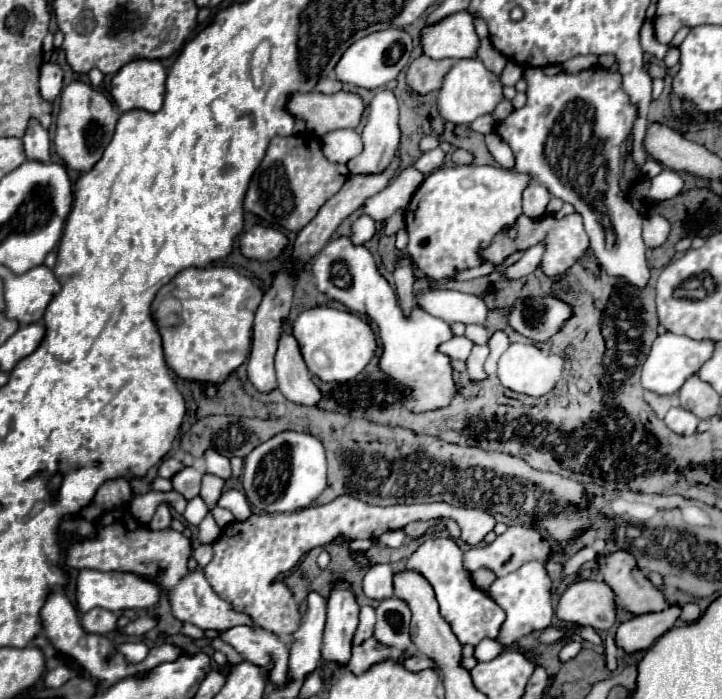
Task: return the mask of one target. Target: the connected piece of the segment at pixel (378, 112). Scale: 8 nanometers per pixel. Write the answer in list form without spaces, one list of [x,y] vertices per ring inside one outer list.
[[[389,90],[377,92],[375,98],[371,100],[371,104],[367,106],[367,122],[361,132],[363,152],[347,162],[349,174],[379,174],[389,168],[391,160],[397,154],[397,146],[399,146],[399,138],[401,138],[397,114],[399,114],[399,108],[397,108],[397,100],[395,100],[393,92],[389,92]]]

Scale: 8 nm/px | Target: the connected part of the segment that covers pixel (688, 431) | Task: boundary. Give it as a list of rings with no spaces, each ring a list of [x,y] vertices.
[[[675,406],[675,408],[671,408],[671,410],[667,412],[665,424],[667,424],[673,432],[677,432],[677,434],[681,434],[681,436],[693,436],[695,430],[697,430],[699,418],[697,418],[693,412],[687,412],[685,408]]]

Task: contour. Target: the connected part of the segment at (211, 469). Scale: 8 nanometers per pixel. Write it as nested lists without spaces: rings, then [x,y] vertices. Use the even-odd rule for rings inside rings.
[[[207,450],[205,452],[205,470],[209,474],[215,474],[223,480],[229,480],[231,478],[231,466],[229,466],[229,460],[221,454],[217,454],[215,450]]]

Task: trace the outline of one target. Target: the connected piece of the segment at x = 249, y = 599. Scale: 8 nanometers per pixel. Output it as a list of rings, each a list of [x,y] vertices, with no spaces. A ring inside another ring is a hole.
[[[345,494],[323,506],[309,506],[289,514],[253,514],[243,522],[229,524],[215,542],[215,556],[203,568],[203,574],[211,588],[223,600],[233,604],[235,610],[249,614],[259,628],[283,638],[297,632],[301,616],[293,592],[283,582],[277,582],[277,576],[291,570],[311,548],[323,546],[339,534],[375,540],[387,530],[401,530],[411,522],[433,518],[455,520],[463,532],[461,540],[471,546],[479,544],[495,526],[495,518],[489,512],[477,508],[457,508],[445,502],[413,506],[373,506]]]

